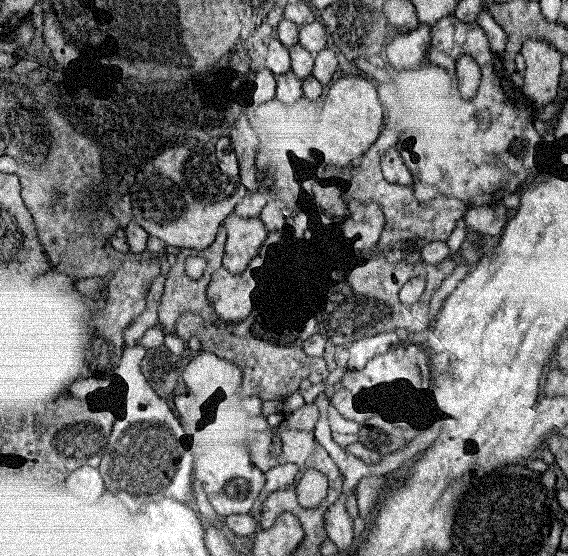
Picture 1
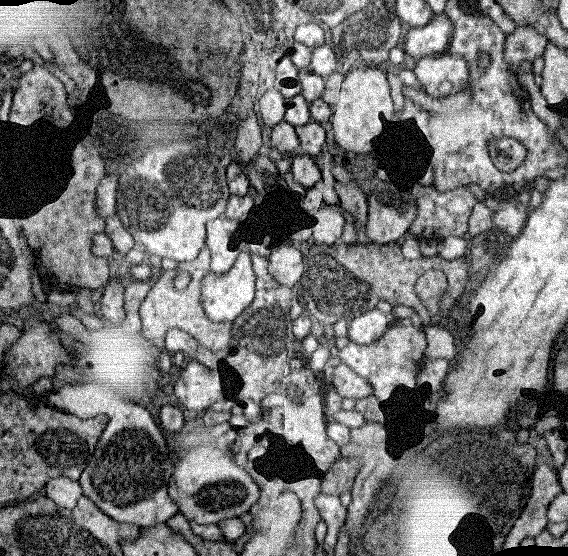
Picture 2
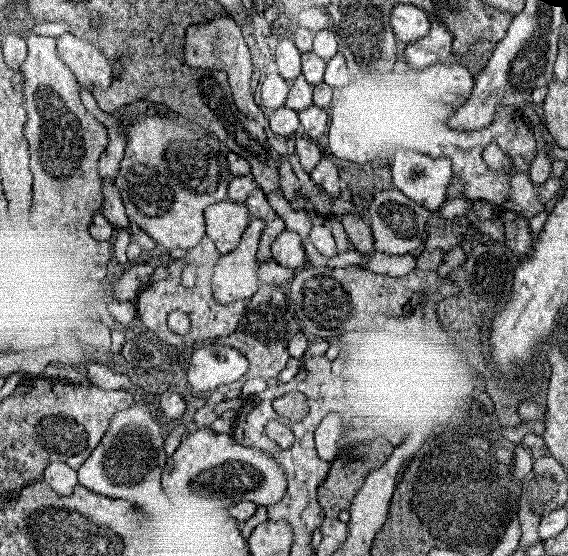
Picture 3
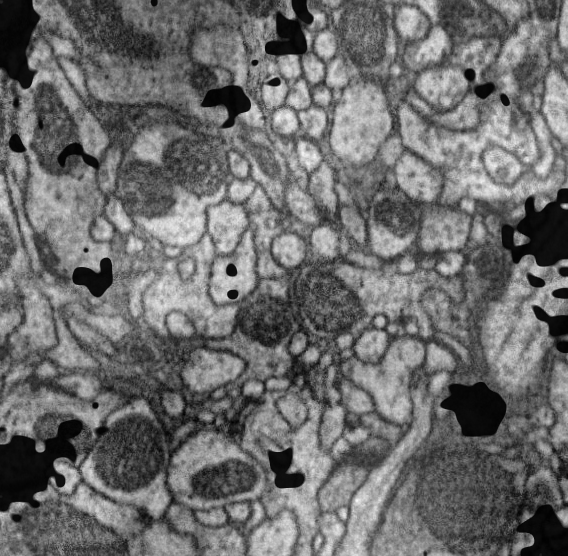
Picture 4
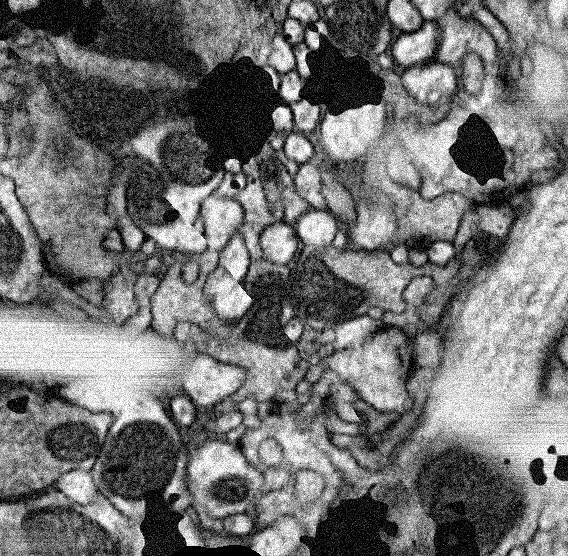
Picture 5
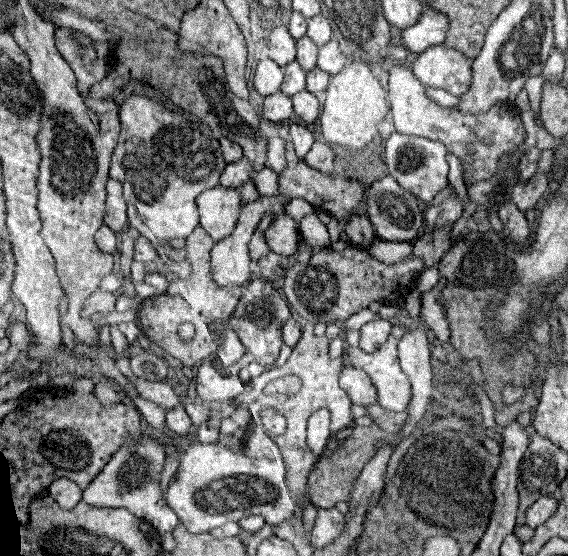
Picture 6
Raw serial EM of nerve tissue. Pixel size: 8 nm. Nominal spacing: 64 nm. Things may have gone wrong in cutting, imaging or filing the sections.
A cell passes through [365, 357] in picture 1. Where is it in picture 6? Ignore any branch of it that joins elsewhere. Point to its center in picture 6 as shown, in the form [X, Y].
[375, 334]

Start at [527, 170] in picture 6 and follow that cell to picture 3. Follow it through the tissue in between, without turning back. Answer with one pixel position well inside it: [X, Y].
[540, 171]

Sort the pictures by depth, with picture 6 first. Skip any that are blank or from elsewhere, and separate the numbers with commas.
6, 3, 4, 2, 5, 1

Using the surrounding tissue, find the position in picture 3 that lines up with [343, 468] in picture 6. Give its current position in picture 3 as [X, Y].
[349, 481]

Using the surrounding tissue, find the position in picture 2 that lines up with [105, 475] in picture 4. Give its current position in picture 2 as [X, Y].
[103, 490]

